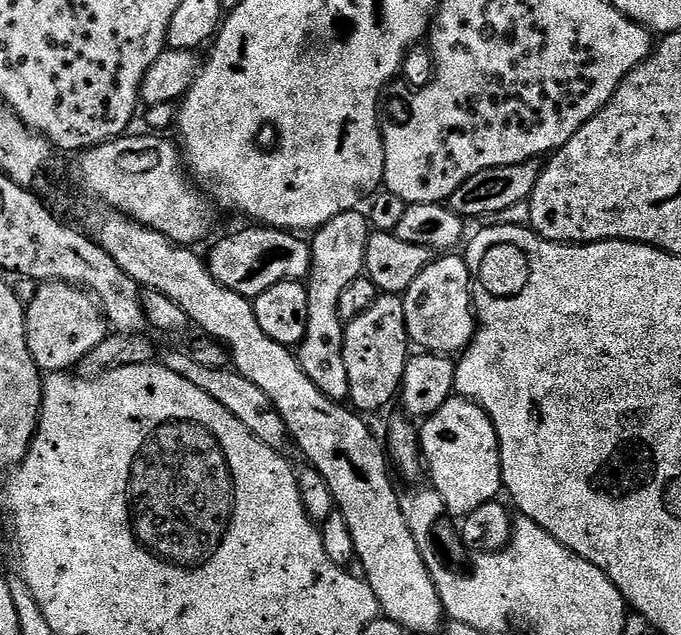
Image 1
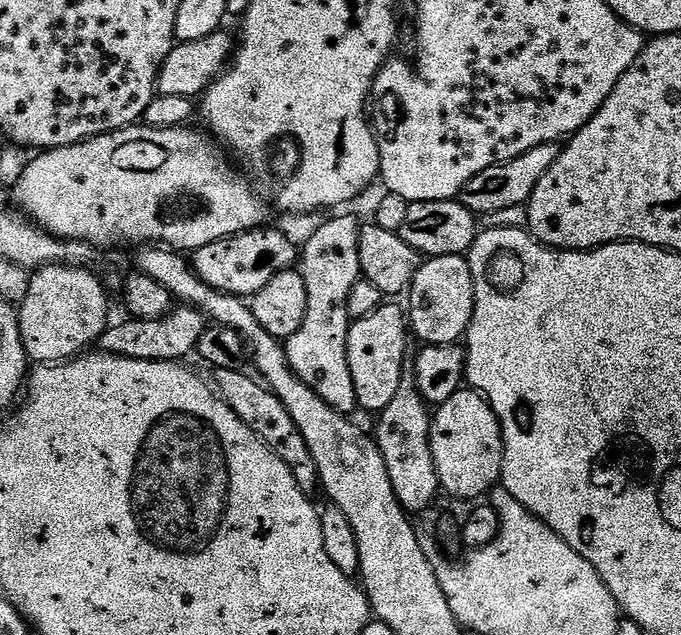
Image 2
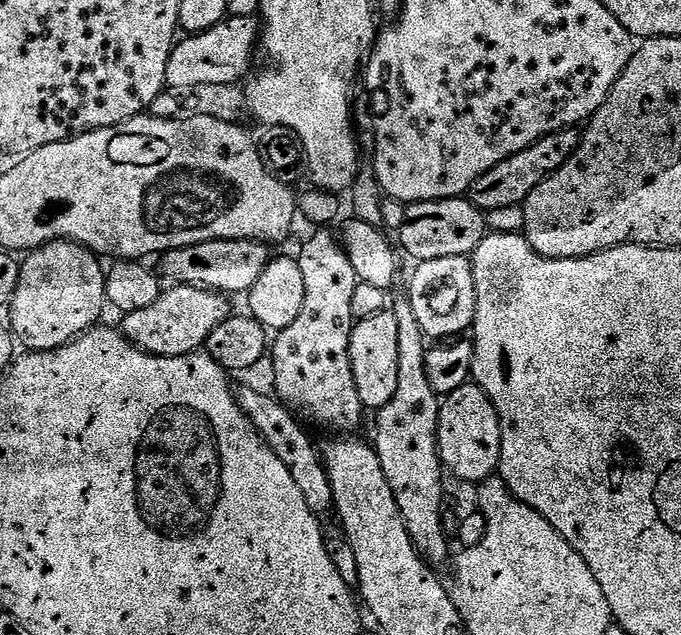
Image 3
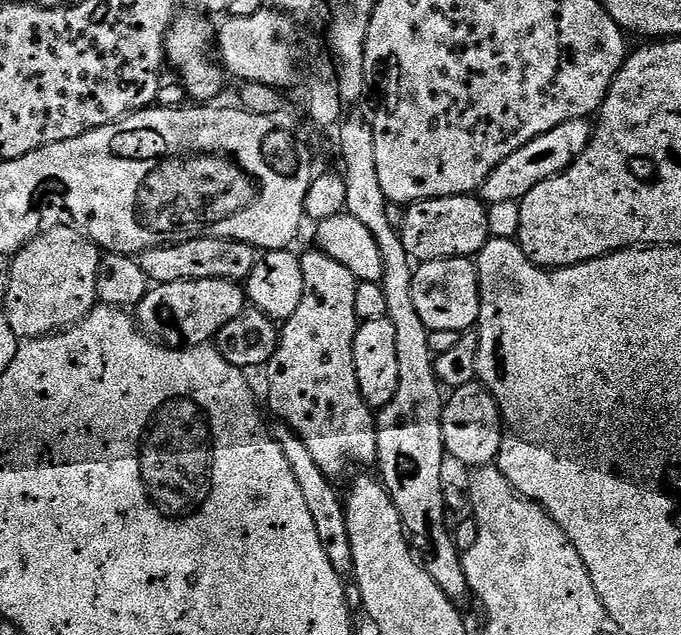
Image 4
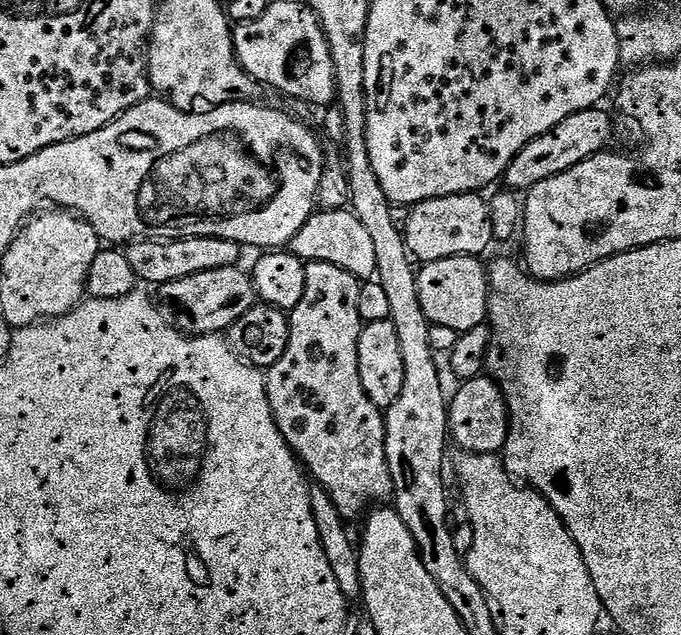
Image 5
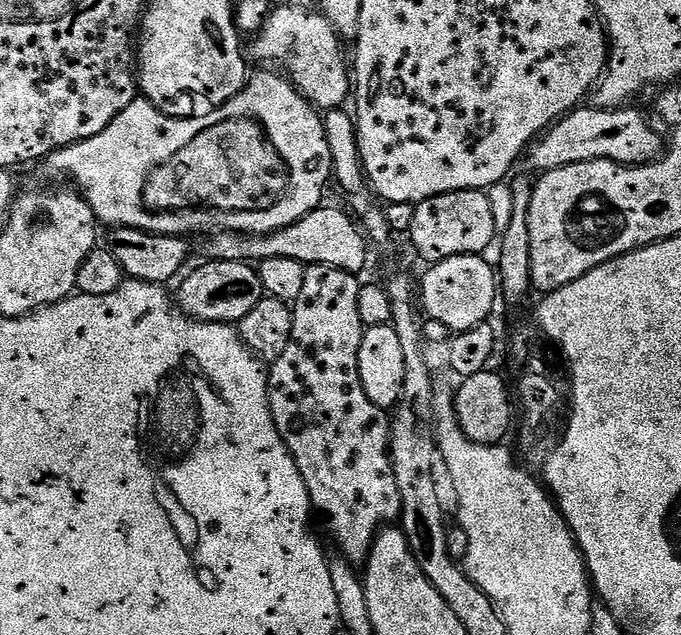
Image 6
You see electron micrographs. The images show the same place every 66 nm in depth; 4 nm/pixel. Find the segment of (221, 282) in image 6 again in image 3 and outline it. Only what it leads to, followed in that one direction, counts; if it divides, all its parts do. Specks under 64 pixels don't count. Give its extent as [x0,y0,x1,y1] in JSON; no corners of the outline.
[118,284,234,356]

